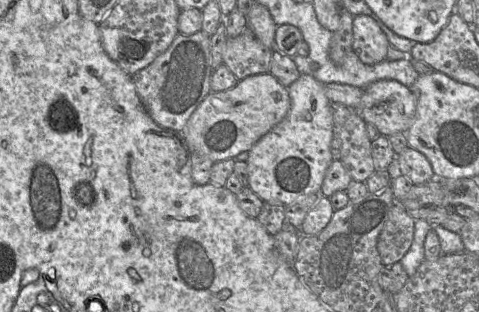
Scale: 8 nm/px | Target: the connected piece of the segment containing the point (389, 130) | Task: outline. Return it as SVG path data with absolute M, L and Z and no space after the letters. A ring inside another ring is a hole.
M378 80L363 88L363 94L359 105L355 108L366 123L373 124L380 134L390 135L406 133L415 121L416 102L409 87L396 80Z

